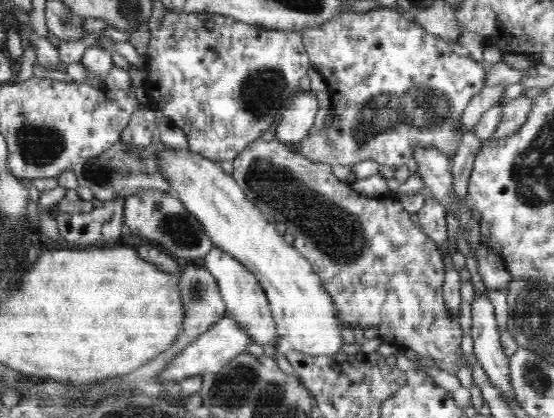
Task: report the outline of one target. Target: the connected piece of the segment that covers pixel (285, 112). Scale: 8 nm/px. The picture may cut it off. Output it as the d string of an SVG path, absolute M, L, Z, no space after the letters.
M312 90L294 96L281 111L273 128L276 139L291 146L306 139L318 115L318 99Z

